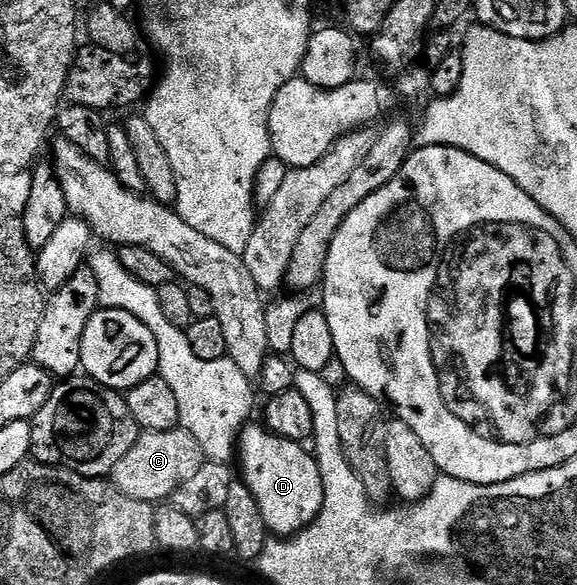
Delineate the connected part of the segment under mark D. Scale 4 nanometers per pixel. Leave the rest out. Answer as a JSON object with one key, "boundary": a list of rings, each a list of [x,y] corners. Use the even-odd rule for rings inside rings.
{"boundary":[[[248,424],[240,432],[237,443],[242,478],[258,503],[266,528],[277,537],[294,536],[317,519],[323,506],[323,476],[319,473],[319,462],[310,454],[300,459],[295,459],[295,455],[279,457],[275,453],[277,443],[271,441],[273,434],[255,424]]]}

